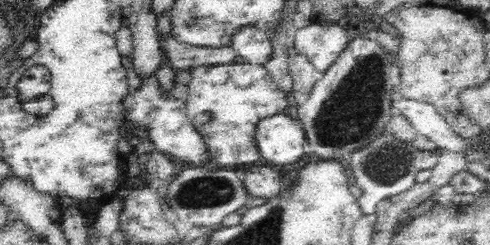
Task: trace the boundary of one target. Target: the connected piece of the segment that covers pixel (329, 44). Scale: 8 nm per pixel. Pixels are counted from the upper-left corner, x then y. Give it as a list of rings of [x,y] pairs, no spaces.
[[[314,23],[297,29],[292,36],[296,52],[300,50],[321,72],[346,49],[348,29],[336,23]]]

